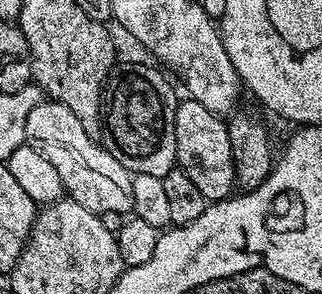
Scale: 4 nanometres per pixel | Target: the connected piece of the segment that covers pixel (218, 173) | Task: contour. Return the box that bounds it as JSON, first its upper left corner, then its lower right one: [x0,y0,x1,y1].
[176,99,236,203]

